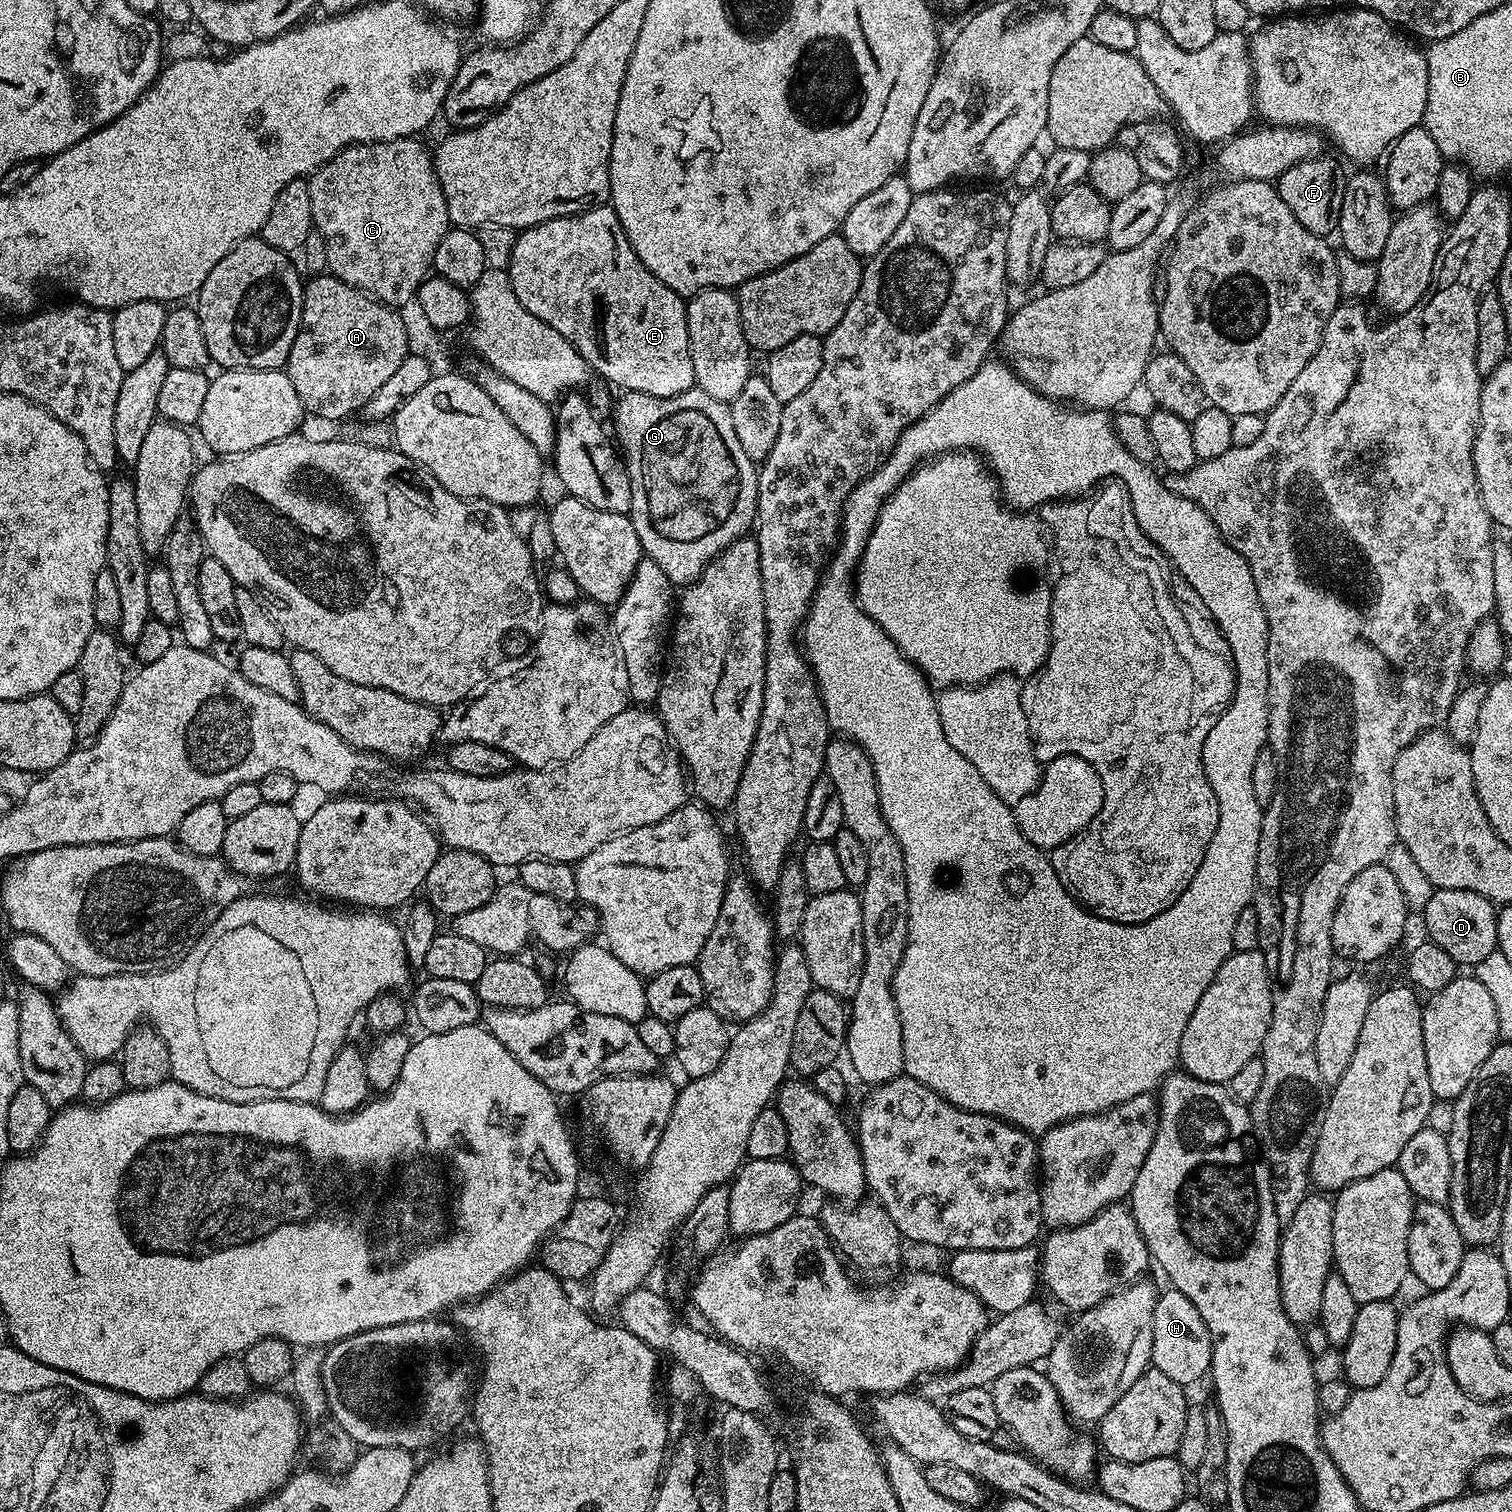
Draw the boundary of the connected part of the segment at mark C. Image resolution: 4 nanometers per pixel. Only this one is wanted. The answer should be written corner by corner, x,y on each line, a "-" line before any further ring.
407,136
397,140
383,140
382,142
370,142
369,144
352,144
341,150
337,156
330,158
322,167
317,168
311,176
307,177
308,189
310,190
310,202
312,203
312,222
315,231
326,238
326,262
327,271
336,276
342,282
354,286
358,291
372,296
382,304
397,310
403,309
403,304
412,304
416,299
416,291
420,284
433,271
432,259
434,250
438,250
438,242
447,234
450,227
448,211
446,210
446,198
442,194
442,186
436,177
436,166
433,153
430,148
420,141
420,138

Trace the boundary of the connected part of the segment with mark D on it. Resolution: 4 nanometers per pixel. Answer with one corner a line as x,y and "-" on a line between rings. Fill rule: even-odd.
1437,888
1426,903
1422,913
1424,928
1428,931
1427,939
1436,944
1450,958
1454,958
1457,966
1475,966
1486,958
1486,954
1497,951
1496,939
1498,926
1496,925
1497,905
1491,900
1482,898
1482,894
1474,894
1474,890
1446,890

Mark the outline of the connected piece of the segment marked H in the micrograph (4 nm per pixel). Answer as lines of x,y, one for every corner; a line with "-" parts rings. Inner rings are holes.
1175,1290
1161,1291
1154,1306
1154,1338
1152,1339
1151,1367
1162,1370
1166,1378
1174,1378
1181,1386
1189,1386
1195,1380
1209,1375
1212,1367
1212,1339
1202,1314
1186,1294

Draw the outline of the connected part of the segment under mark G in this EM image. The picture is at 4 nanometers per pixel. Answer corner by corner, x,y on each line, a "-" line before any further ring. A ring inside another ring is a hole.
693,387
682,394
674,394
670,398
651,396
641,392
625,391
624,396
616,404
616,436
619,451
622,453
625,468
628,469
630,478
630,494
632,495
632,525
638,534
640,551
645,557
654,562
662,569
662,574
670,578
674,586
687,586
695,584
696,579
706,570
706,566
713,558
725,552
734,541
741,536
749,535
756,518
756,499
758,499
758,468
750,458
742,451
742,446
734,434
734,422
732,421
732,409
725,401
718,398
710,398
701,388

